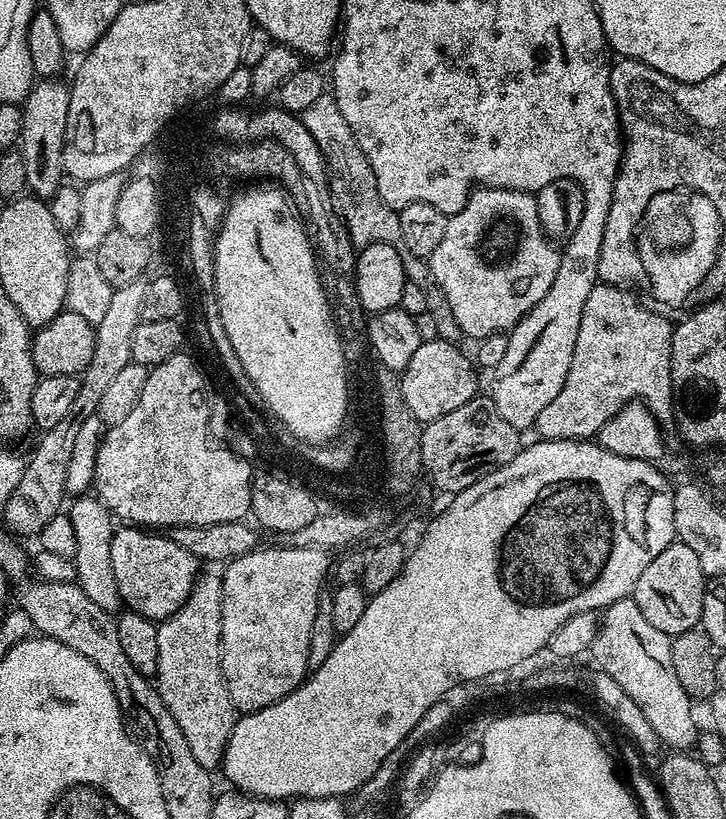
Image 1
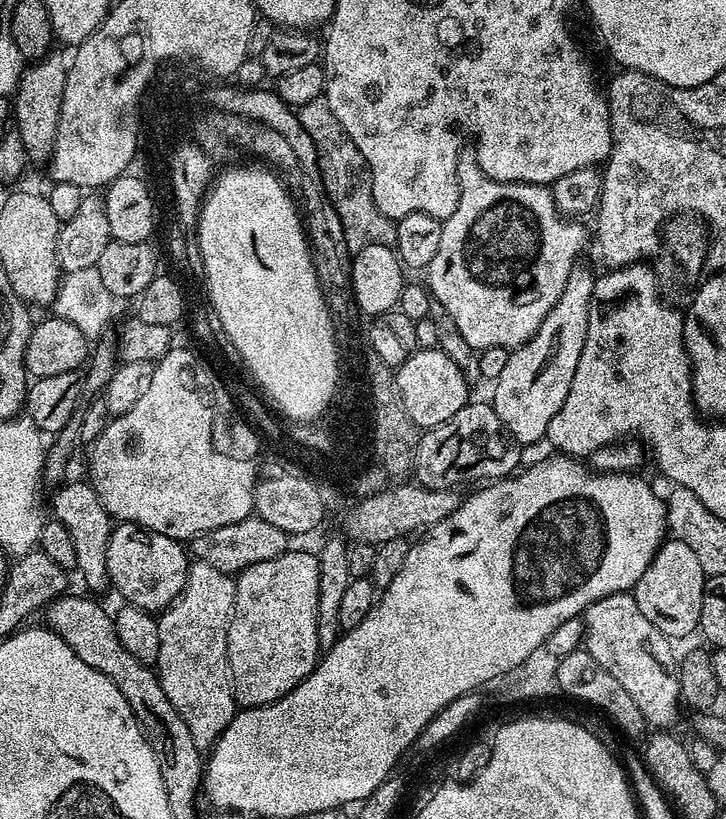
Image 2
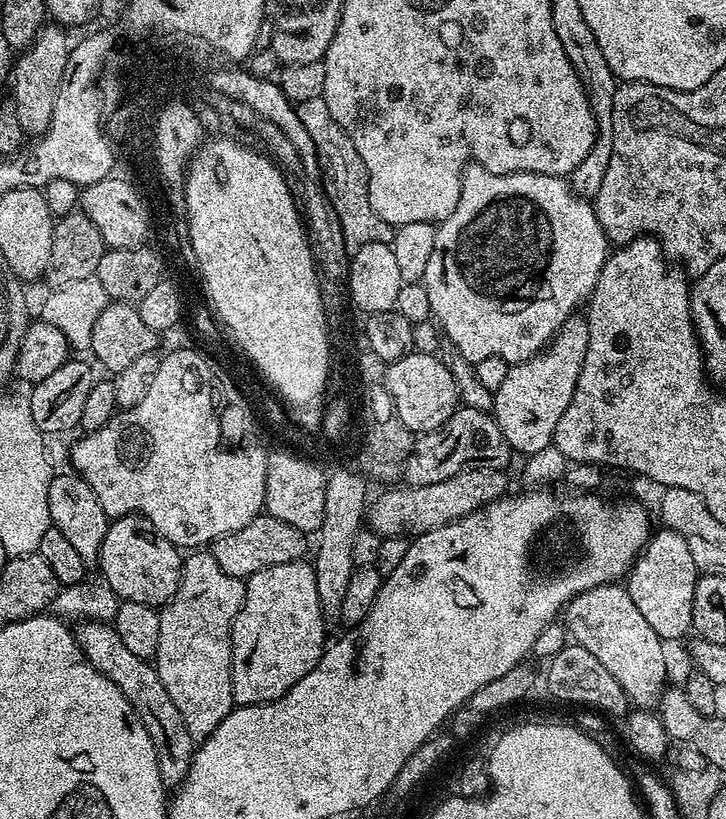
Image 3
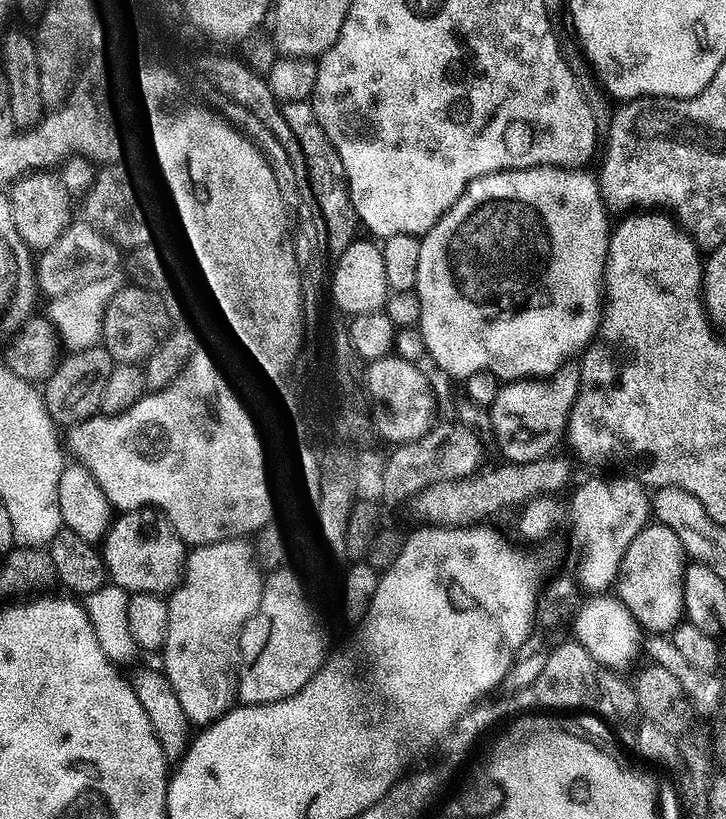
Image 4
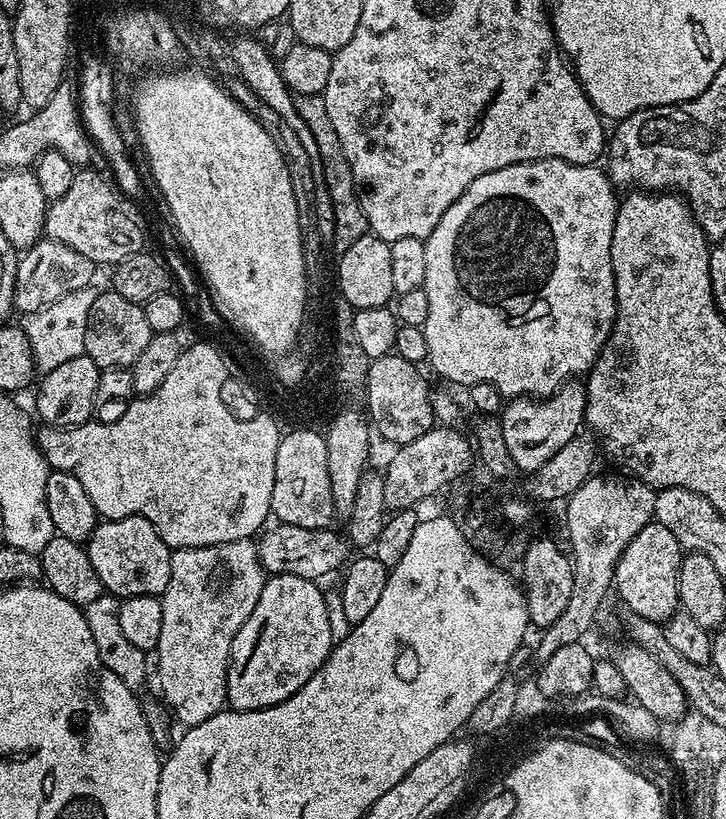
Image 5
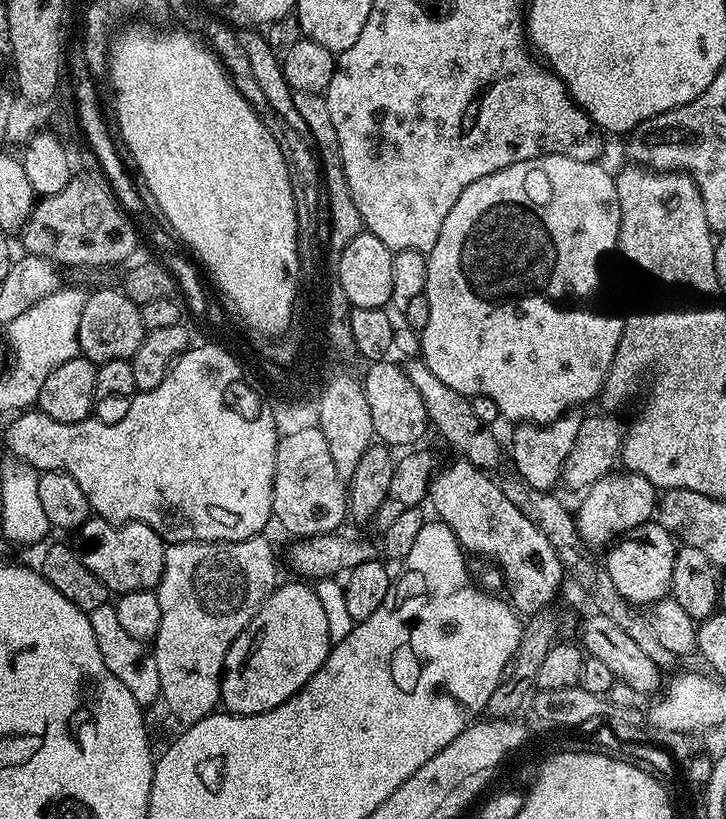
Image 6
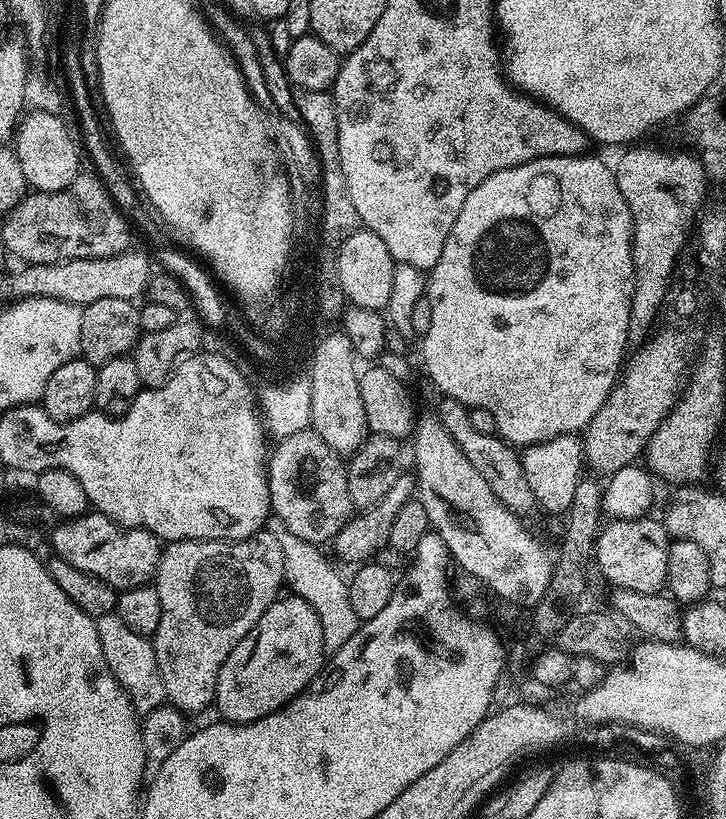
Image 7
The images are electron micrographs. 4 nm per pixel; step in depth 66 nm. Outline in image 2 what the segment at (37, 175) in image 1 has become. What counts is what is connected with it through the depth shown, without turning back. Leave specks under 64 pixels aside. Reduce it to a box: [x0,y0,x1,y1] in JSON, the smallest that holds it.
[14,54,66,161]

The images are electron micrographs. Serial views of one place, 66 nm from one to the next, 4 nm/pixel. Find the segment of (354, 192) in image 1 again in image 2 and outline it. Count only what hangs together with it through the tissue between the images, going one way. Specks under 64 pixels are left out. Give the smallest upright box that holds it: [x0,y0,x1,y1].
[298,96,396,254]

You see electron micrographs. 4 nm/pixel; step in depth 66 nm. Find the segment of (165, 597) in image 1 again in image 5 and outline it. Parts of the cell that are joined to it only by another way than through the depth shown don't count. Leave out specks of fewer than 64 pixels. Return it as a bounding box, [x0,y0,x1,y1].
[87,514,173,598]

